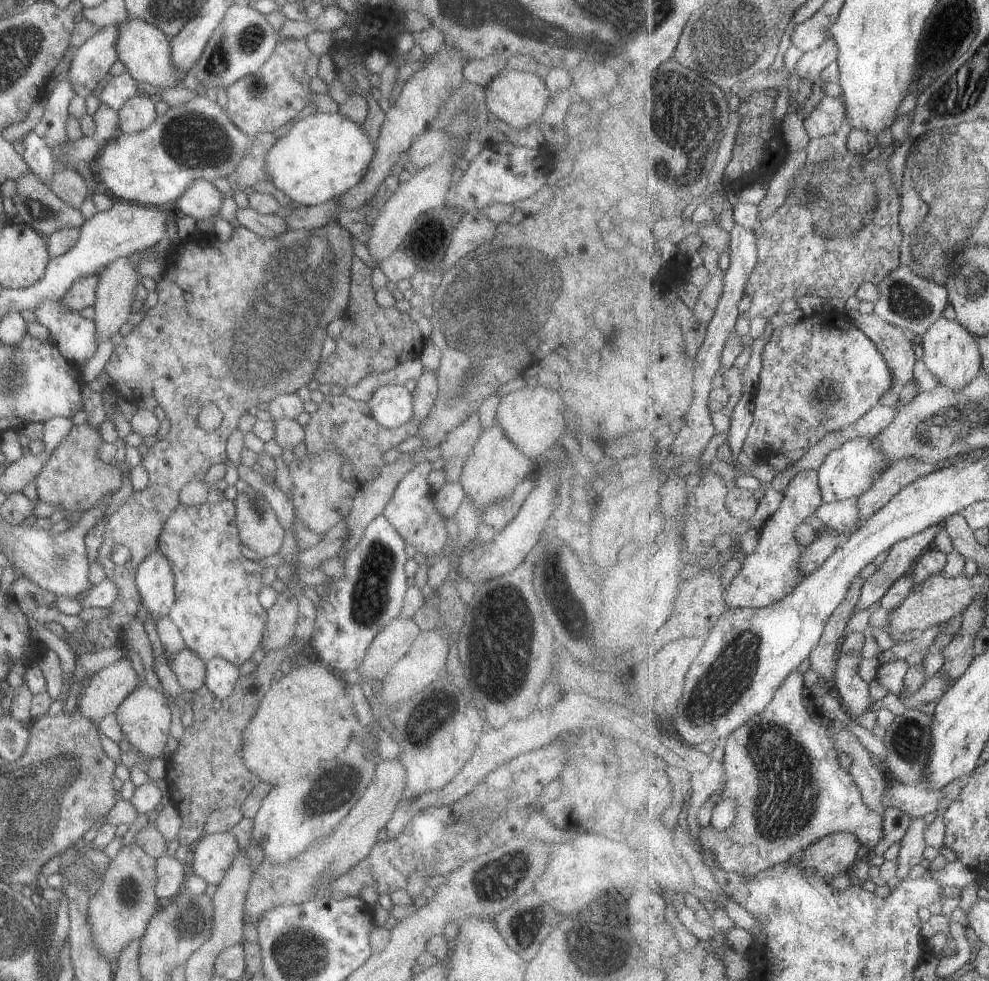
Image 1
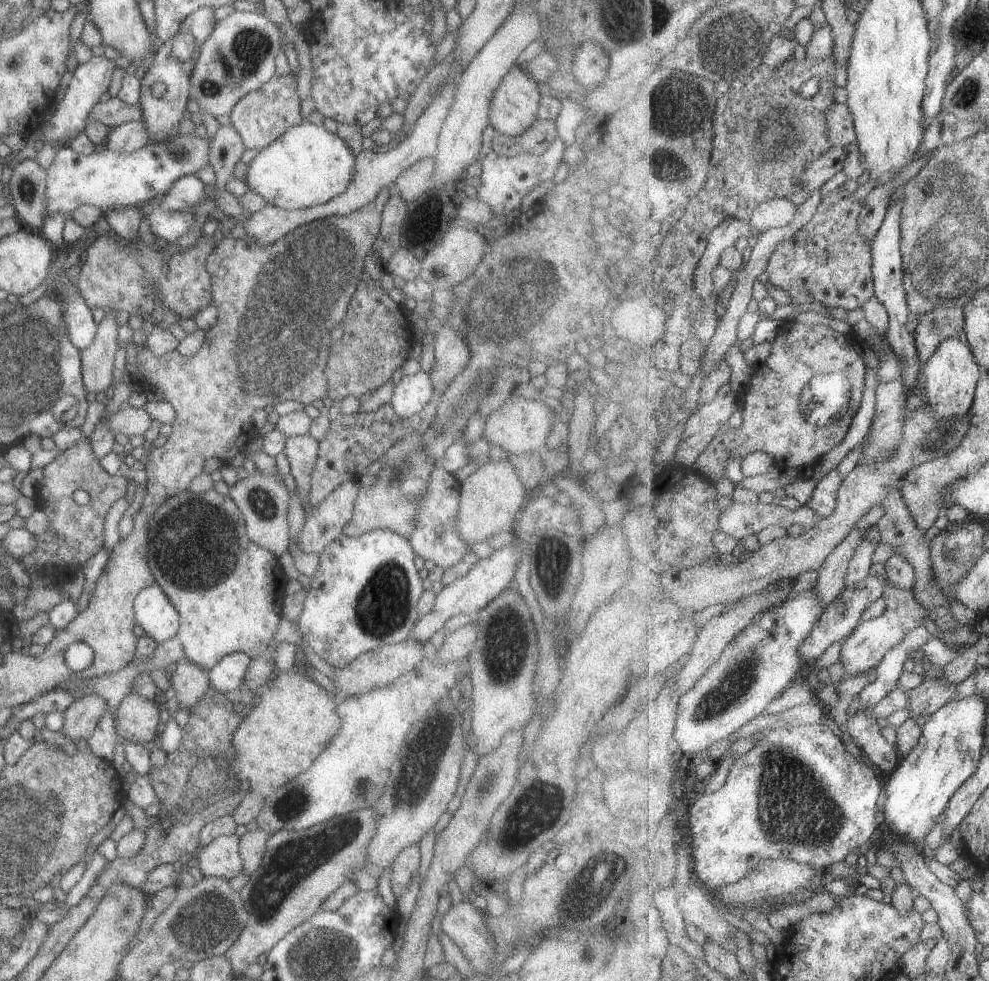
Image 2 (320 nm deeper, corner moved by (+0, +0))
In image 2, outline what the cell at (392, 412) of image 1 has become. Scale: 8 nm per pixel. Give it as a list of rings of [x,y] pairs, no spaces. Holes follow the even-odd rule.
[[[420,370],[401,377],[392,388],[389,404],[397,416],[408,417],[422,409],[431,398],[435,398],[433,385],[428,374]]]

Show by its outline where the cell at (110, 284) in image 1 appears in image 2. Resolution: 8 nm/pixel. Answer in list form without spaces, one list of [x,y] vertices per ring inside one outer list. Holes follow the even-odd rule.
[[[104,311],[92,343],[80,351],[80,373],[85,392],[105,392],[112,384],[113,355],[118,349],[115,311]]]

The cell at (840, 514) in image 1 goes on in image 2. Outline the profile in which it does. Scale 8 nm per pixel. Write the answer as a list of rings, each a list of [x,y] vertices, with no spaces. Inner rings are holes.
[[[732,502],[720,515],[720,530],[726,536],[747,538],[751,534],[759,534],[768,526],[784,523],[786,528],[800,524],[804,529],[814,529],[819,524],[820,516],[808,505],[789,510],[776,503],[744,503]]]

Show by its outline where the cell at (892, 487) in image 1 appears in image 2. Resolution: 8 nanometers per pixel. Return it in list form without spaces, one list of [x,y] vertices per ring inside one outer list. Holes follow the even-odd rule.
[[[869,528],[853,529],[817,571],[818,579],[812,591],[820,598],[825,608],[837,600],[848,587],[846,576],[851,559],[855,556],[857,547],[868,530]]]

